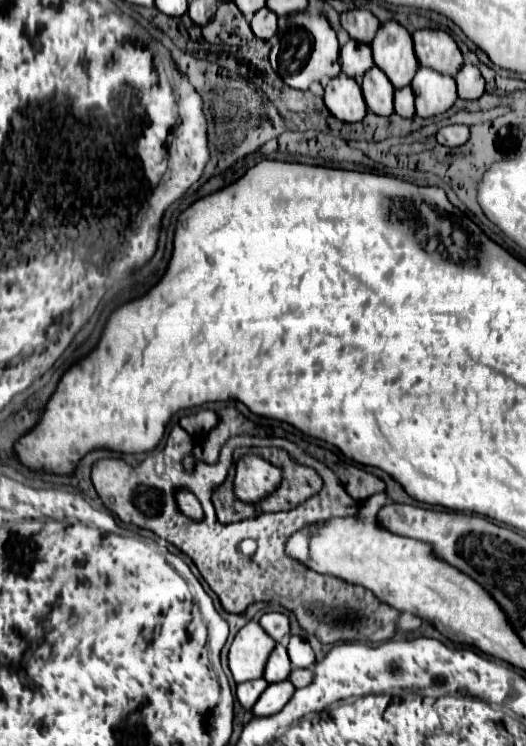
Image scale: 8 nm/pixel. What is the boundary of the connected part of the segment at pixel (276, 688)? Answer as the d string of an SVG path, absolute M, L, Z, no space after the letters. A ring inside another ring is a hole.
M282 681L282 683L272 683L268 685L268 689L260 695L260 699L256 701L256 705L252 707L254 715L274 715L278 713L294 695L296 687L290 685L290 681Z

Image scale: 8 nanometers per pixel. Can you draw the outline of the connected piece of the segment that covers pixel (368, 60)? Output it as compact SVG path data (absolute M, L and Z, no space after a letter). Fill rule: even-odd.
M348 39L348 43L344 43L340 49L340 63L342 71L348 77L360 79L364 73L368 73L374 67L370 45L362 45L354 39Z

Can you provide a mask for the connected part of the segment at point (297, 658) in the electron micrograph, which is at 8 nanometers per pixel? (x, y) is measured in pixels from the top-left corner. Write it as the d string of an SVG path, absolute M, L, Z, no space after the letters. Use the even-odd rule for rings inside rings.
M292 635L288 645L286 645L286 649L288 649L290 661L292 661L294 667L312 667L314 661L316 661L310 643L306 639L302 639L302 637Z

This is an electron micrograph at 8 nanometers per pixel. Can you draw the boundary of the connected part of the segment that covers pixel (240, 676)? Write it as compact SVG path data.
M258 621L244 625L232 641L228 653L228 665L236 683L260 679L266 661L274 649L276 641L262 629Z

